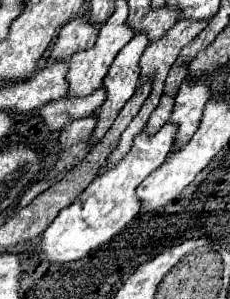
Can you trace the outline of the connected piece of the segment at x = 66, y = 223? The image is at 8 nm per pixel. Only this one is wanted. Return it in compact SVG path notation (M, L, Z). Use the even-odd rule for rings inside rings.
M166 123L156 135L140 133L134 139L130 153L118 165L100 173L72 205L68 205L58 213L52 225L42 233L38 257L52 265L78 261L90 255L100 245L108 243L116 233L120 233L140 211L140 203L138 197L134 195L134 189L166 161L168 153L172 151L174 135L176 135L176 125L172 123Z

